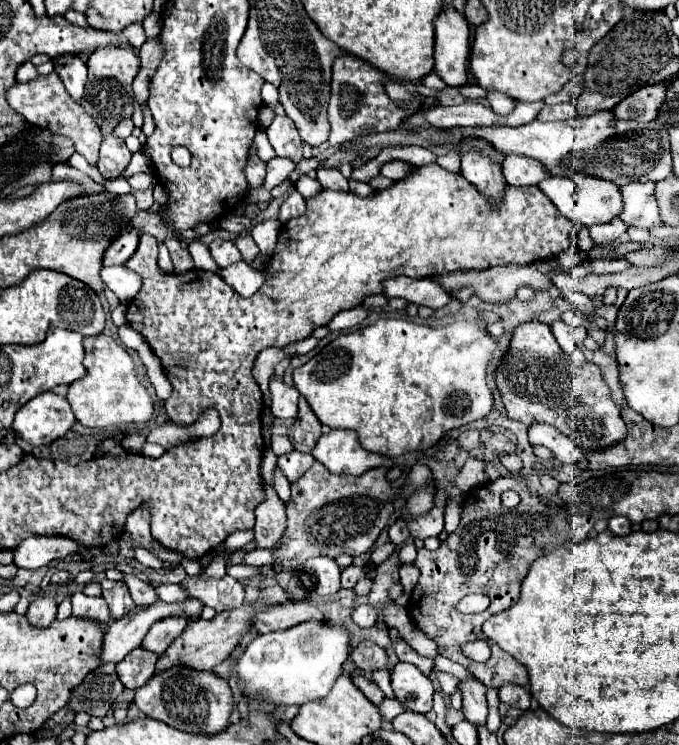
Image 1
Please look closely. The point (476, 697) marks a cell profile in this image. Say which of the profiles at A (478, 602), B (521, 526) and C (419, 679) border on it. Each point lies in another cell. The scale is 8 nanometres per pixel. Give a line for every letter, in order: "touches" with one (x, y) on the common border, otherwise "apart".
A: apart
B: touches (480, 680)
C: apart

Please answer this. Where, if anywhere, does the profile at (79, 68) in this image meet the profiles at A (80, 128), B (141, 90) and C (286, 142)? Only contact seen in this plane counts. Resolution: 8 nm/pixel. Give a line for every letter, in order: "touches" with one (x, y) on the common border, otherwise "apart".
A: touches (65, 87)
B: apart
C: apart

